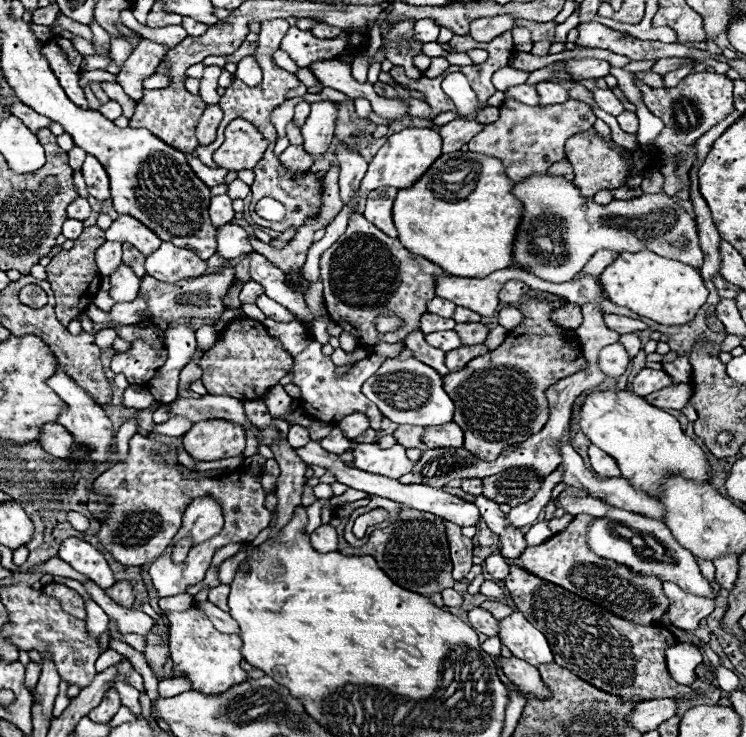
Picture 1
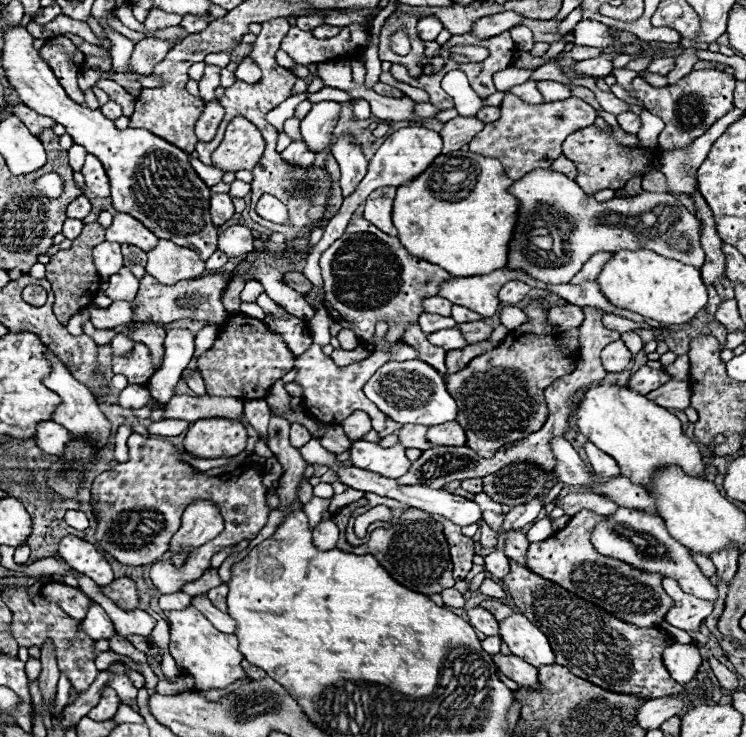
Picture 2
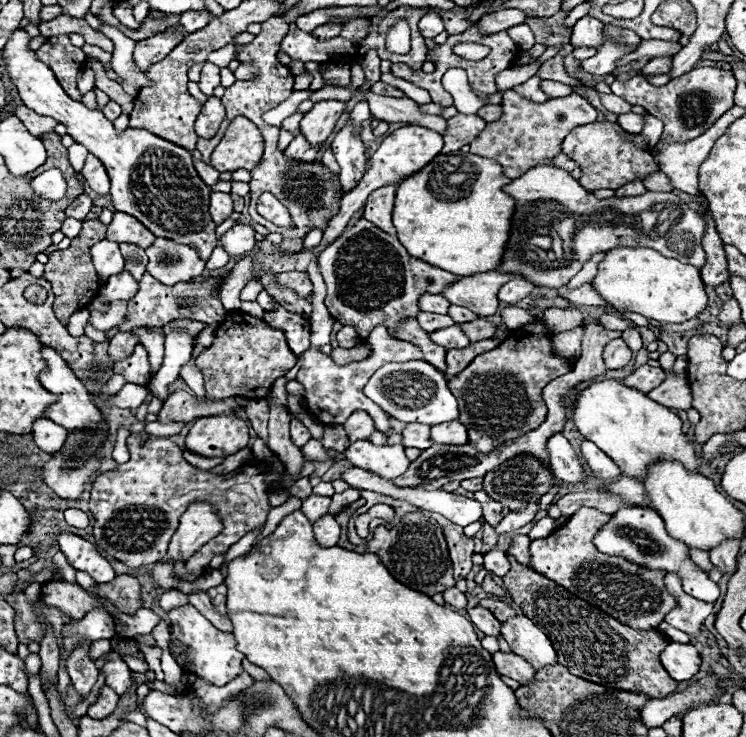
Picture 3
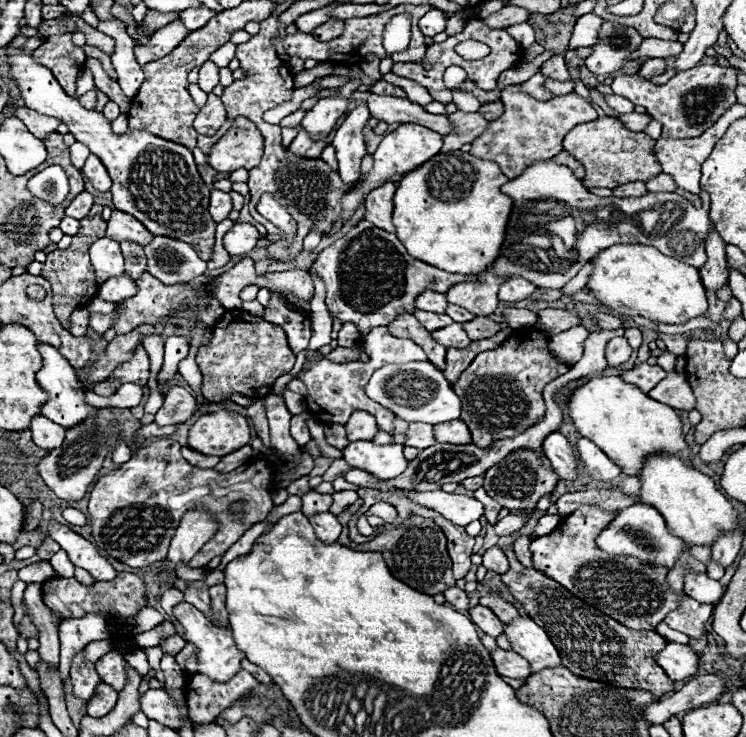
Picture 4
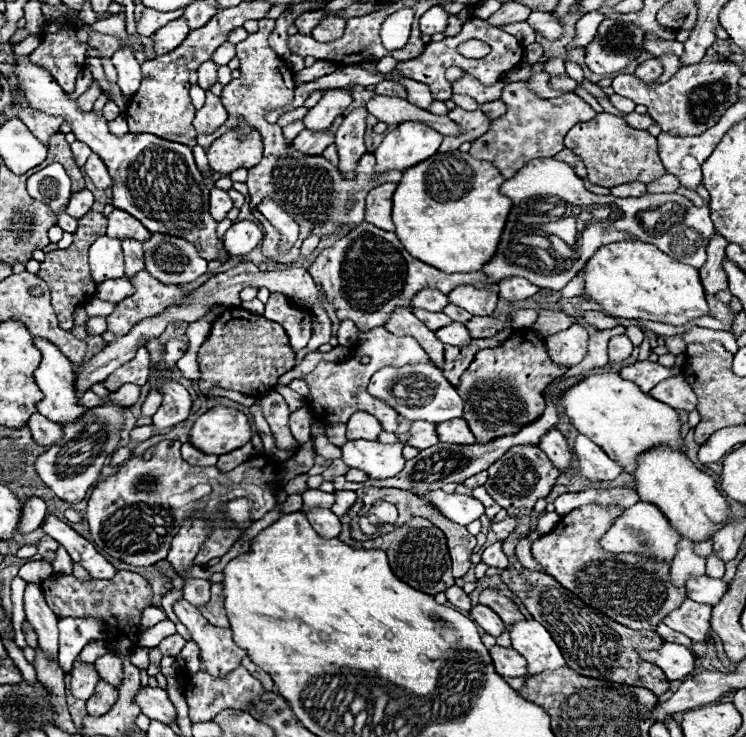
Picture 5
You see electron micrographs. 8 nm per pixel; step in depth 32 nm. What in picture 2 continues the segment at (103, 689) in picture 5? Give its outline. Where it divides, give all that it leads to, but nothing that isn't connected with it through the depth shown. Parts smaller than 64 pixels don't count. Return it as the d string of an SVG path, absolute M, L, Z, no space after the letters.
M106 688L104 694L102 694L100 704L94 706L94 708L88 712L88 716L90 716L92 720L110 720L110 718L116 714L118 706L120 706L118 694L116 694L112 688Z

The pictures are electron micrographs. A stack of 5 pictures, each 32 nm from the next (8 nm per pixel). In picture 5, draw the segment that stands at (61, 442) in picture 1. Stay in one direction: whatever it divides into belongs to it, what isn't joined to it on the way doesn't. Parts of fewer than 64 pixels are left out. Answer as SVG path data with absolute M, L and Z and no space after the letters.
M38 412L30 416L28 428L30 428L32 438L36 440L36 444L40 444L44 448L50 448L50 444L58 444L58 440L62 440L62 426L46 420Z

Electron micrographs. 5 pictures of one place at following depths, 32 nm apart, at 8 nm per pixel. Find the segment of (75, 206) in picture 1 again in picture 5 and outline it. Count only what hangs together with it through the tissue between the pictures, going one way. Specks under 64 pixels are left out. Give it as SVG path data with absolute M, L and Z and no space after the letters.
M80 190L80 192L76 192L76 194L70 198L70 202L68 202L68 206L66 206L66 214L74 216L74 218L82 218L82 216L92 208L92 204L94 204L92 192L90 192L90 190Z

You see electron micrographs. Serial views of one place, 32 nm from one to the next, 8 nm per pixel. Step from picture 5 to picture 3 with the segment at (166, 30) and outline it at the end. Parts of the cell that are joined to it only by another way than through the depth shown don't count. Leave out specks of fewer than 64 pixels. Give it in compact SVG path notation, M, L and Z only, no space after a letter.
M176 24L174 28L178 28L180 32L156 34L152 38L136 42L134 64L140 72L146 72L146 68L150 68L150 64L156 64L158 60L162 60L162 56L166 56L184 38L184 28L180 24Z

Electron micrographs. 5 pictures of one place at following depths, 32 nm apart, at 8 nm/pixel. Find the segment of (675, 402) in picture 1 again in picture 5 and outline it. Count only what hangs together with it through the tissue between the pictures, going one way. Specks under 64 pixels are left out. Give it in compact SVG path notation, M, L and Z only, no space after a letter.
M670 376L654 386L654 390L648 392L652 398L662 400L664 404L672 406L674 410L694 410L696 408L696 394L692 392L690 384L684 380L684 376Z

